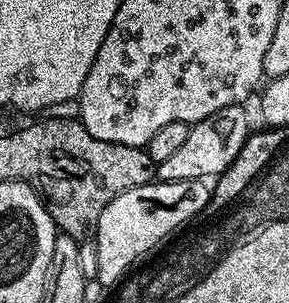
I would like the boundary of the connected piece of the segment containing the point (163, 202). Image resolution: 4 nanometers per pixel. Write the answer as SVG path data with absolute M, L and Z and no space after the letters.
M179 180L178 182L148 182L146 186L136 186L111 200L107 208L103 208L103 216L99 216L95 241L98 248L98 276L96 281L102 287L116 287L132 271L132 266L144 254L149 254L165 237L176 235L178 231L189 225L201 210L209 205L211 186L205 180Z

